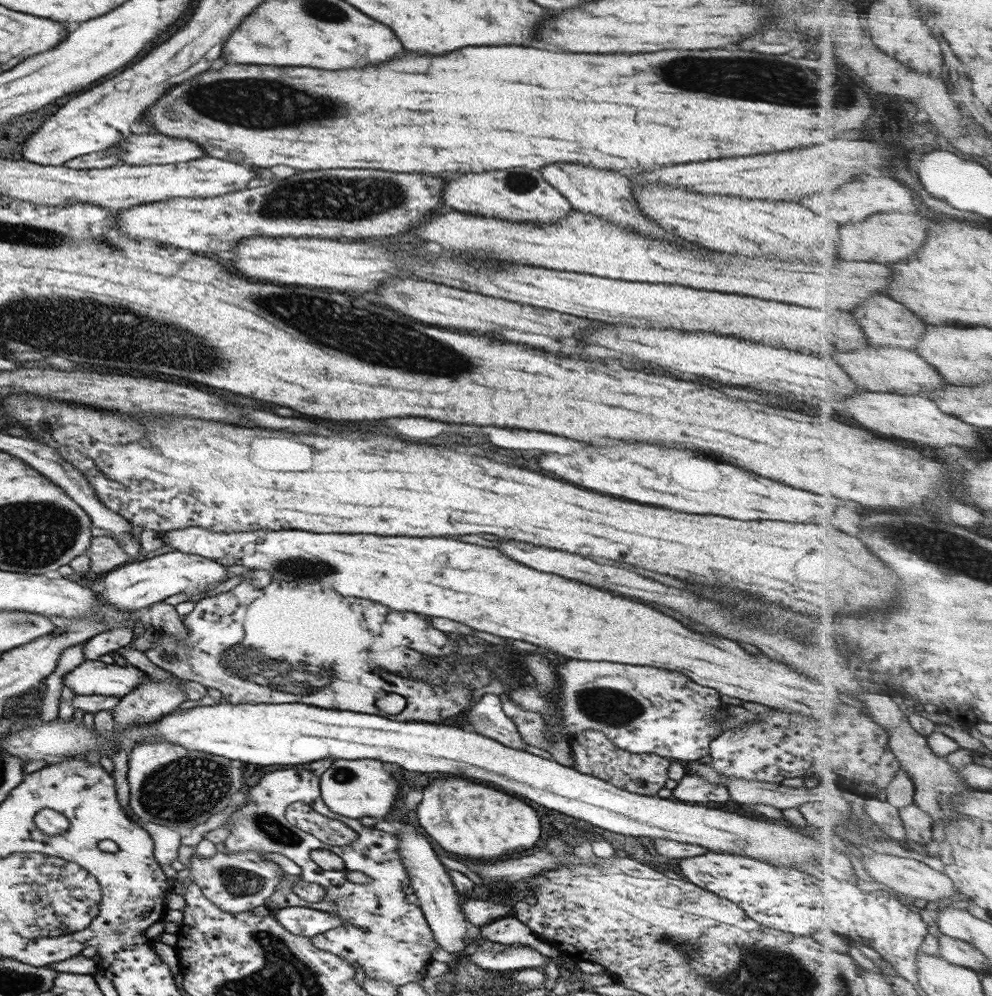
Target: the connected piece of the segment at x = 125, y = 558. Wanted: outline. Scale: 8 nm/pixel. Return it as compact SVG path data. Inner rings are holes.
M107 536L91 537L90 545L84 550L89 560L89 570L92 573L107 574L111 570L127 563L138 562L139 556L125 554L115 539Z

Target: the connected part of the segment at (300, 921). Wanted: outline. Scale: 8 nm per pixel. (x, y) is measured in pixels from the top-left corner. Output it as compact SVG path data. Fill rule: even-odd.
M281 906L272 914L287 932L307 938L317 936L317 934L338 927L342 923L338 916L315 910L313 907Z

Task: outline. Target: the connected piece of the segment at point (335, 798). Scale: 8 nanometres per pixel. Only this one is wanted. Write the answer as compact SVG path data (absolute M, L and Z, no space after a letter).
M369 758L363 760L335 760L320 774L320 797L325 806L334 813L350 819L371 816L382 820L392 814L395 800L399 798L399 781L383 771L381 762Z

